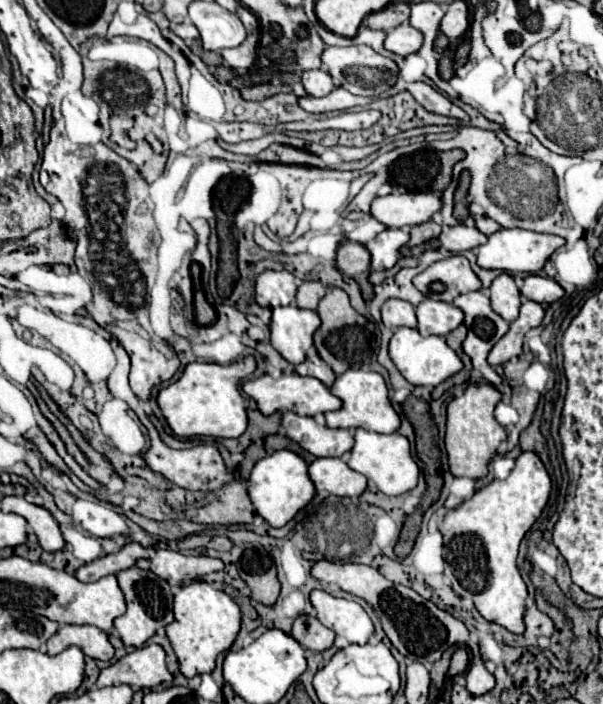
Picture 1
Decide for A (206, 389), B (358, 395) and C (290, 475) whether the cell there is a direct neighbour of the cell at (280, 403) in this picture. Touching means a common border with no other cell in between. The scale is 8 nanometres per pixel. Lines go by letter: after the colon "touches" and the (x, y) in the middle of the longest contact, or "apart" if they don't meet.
A: touches (240, 387)
B: touches (339, 398)
C: apart

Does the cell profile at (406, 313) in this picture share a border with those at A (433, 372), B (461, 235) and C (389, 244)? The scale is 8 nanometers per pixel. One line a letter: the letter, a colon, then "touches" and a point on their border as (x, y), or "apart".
A: touches (404, 326)
B: apart
C: apart

